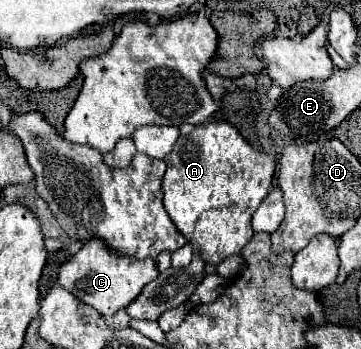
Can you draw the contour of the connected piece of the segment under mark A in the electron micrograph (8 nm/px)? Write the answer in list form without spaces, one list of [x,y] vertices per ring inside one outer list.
[[[208,121],[198,125],[192,133],[180,135],[172,149],[172,155],[168,155],[164,163],[168,167],[162,179],[164,207],[178,231],[194,247],[194,253],[200,253],[204,261],[210,261],[214,265],[222,263],[230,255],[240,253],[246,241],[250,241],[250,237],[254,235],[250,219],[258,205],[264,201],[264,197],[270,193],[276,169],[274,157],[264,151],[252,149],[238,133],[238,129],[228,121]]]

